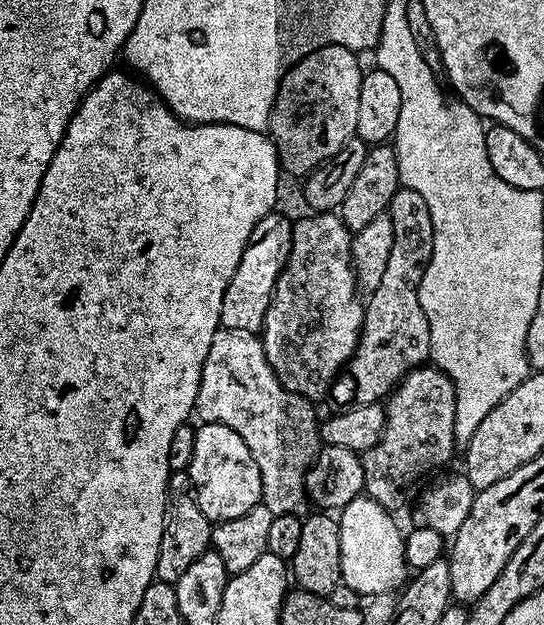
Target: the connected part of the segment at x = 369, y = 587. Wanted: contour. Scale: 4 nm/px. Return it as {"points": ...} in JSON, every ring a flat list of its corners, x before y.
{"points":[[360,495,352,499,348,505,344,506,342,509,338,510,337,520,340,527,340,575,342,577,342,584,353,587,353,591,357,591,360,598,367,599,367,597,379,597,382,593,394,594,396,590,400,588,408,580,409,570,407,567,407,560,405,559,405,543,403,538,405,536,404,530,399,530,399,525,394,521,392,510,381,507,381,503,377,503,371,497,366,495]]}

